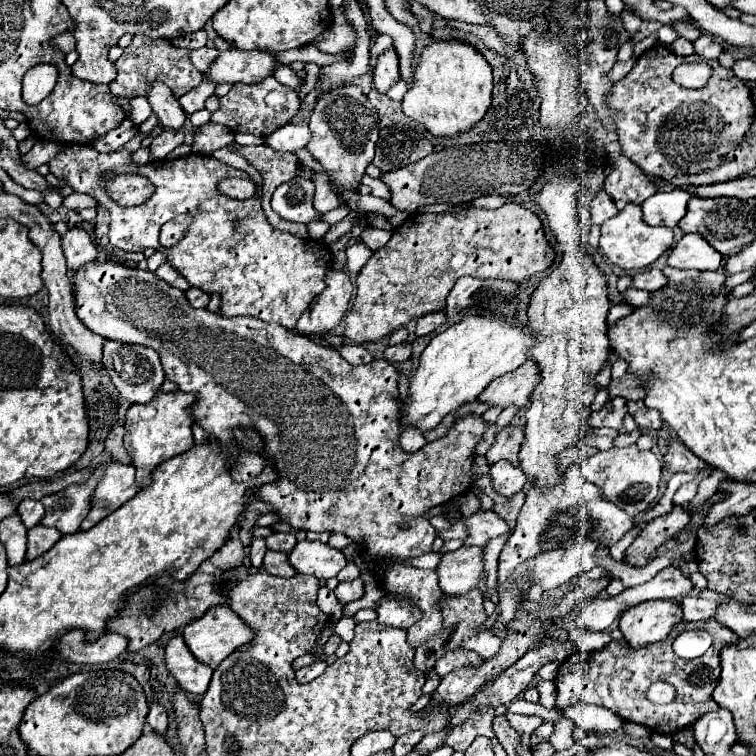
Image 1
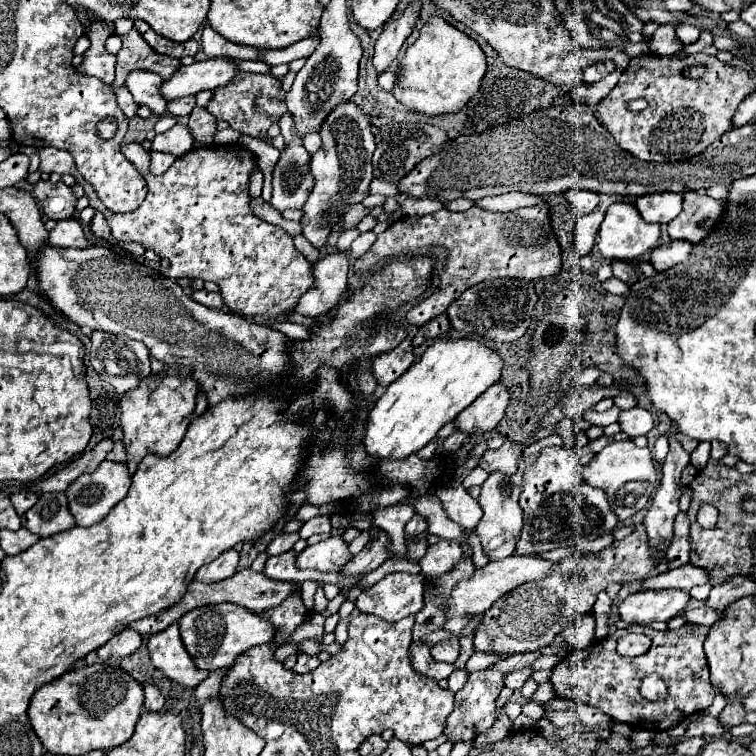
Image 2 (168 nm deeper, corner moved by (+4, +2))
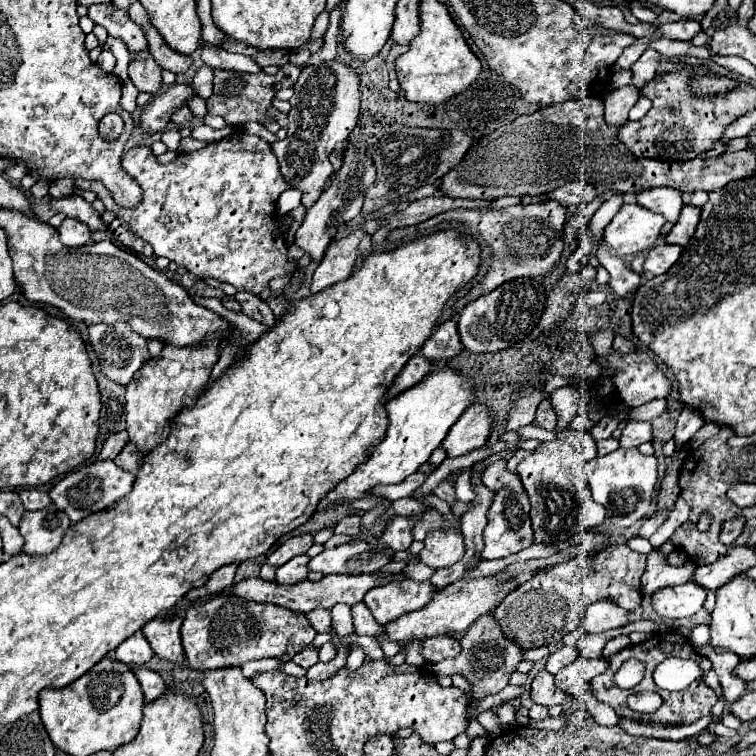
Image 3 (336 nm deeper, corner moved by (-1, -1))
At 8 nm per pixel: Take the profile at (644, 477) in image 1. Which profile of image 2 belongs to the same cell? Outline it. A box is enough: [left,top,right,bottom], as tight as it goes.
[581,441,657,521]

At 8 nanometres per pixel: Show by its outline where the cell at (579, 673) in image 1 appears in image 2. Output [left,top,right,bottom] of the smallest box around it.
[551,623,715,731]

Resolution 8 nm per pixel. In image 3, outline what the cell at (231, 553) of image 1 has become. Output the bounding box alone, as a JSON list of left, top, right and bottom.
[186,564,236,602]

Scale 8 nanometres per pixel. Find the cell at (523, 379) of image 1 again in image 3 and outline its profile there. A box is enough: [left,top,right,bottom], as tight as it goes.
[442,404,492,458]

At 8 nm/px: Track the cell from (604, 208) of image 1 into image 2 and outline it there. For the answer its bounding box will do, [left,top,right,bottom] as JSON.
[565,191,597,215]

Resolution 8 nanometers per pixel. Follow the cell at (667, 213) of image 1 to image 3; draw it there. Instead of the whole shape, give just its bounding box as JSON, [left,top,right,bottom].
[636,188,684,222]

